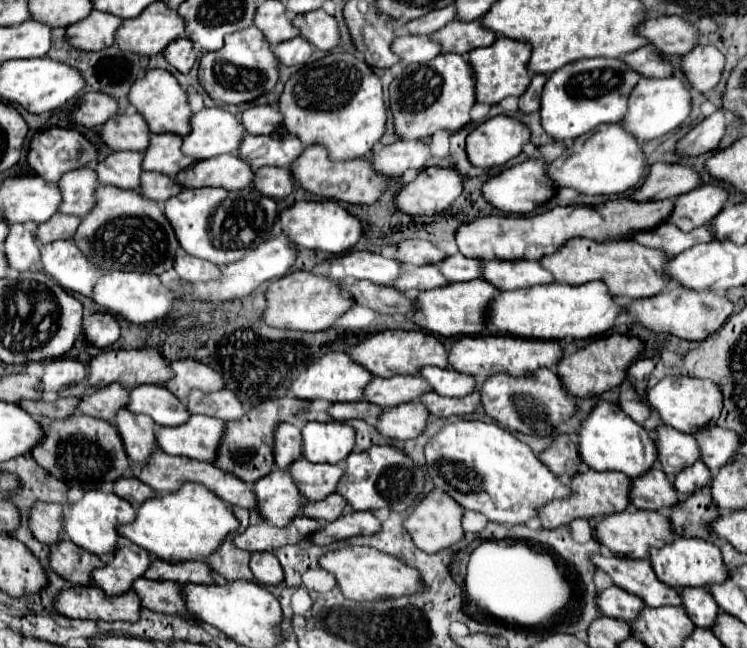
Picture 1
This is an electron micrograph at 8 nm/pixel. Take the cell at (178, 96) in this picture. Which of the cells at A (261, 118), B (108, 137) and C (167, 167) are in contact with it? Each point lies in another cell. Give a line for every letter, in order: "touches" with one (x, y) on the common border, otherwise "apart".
A: apart
B: touches (144, 120)
C: touches (167, 132)

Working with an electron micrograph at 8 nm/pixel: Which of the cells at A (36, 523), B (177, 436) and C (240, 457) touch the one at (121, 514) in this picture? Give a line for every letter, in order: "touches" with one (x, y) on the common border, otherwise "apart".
A: touches (62, 521)
B: apart
C: apart

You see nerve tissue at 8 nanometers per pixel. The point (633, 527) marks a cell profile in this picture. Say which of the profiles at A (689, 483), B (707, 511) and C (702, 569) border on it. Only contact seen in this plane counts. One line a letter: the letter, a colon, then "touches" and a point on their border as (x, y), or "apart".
A: apart
B: touches (672, 525)
C: touches (660, 547)

